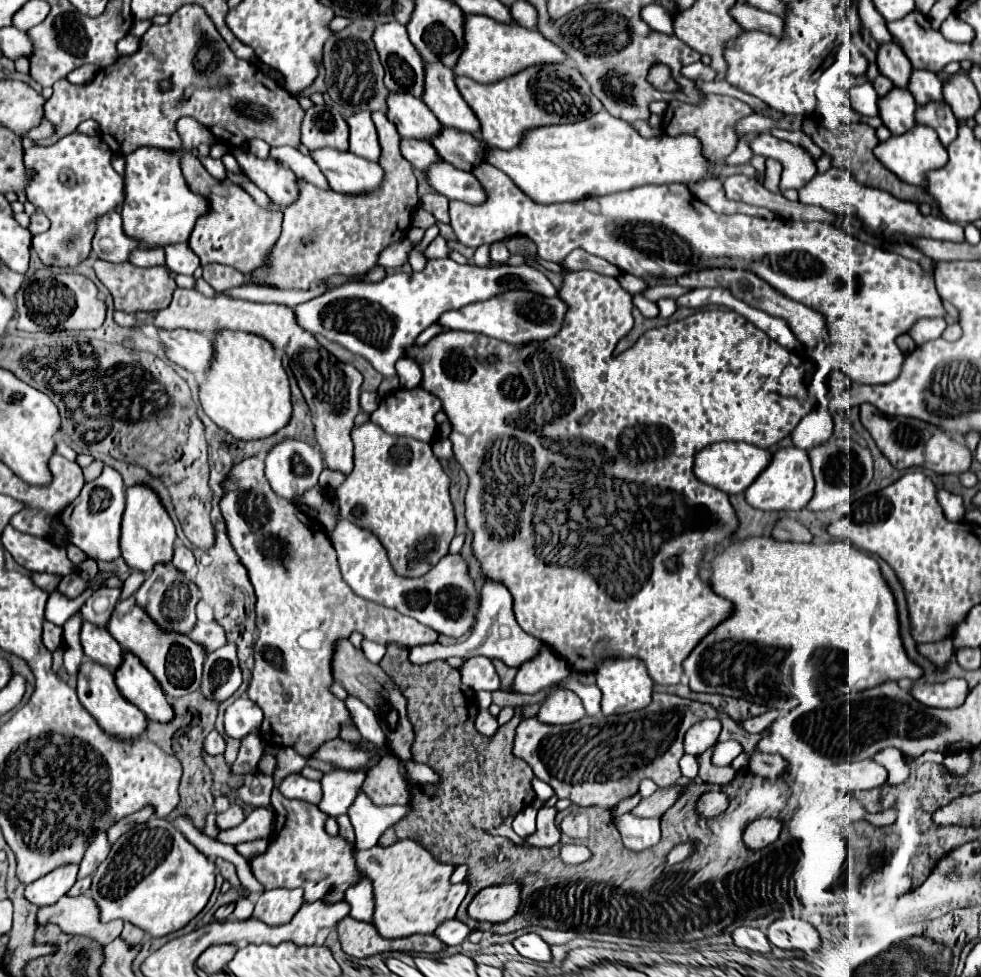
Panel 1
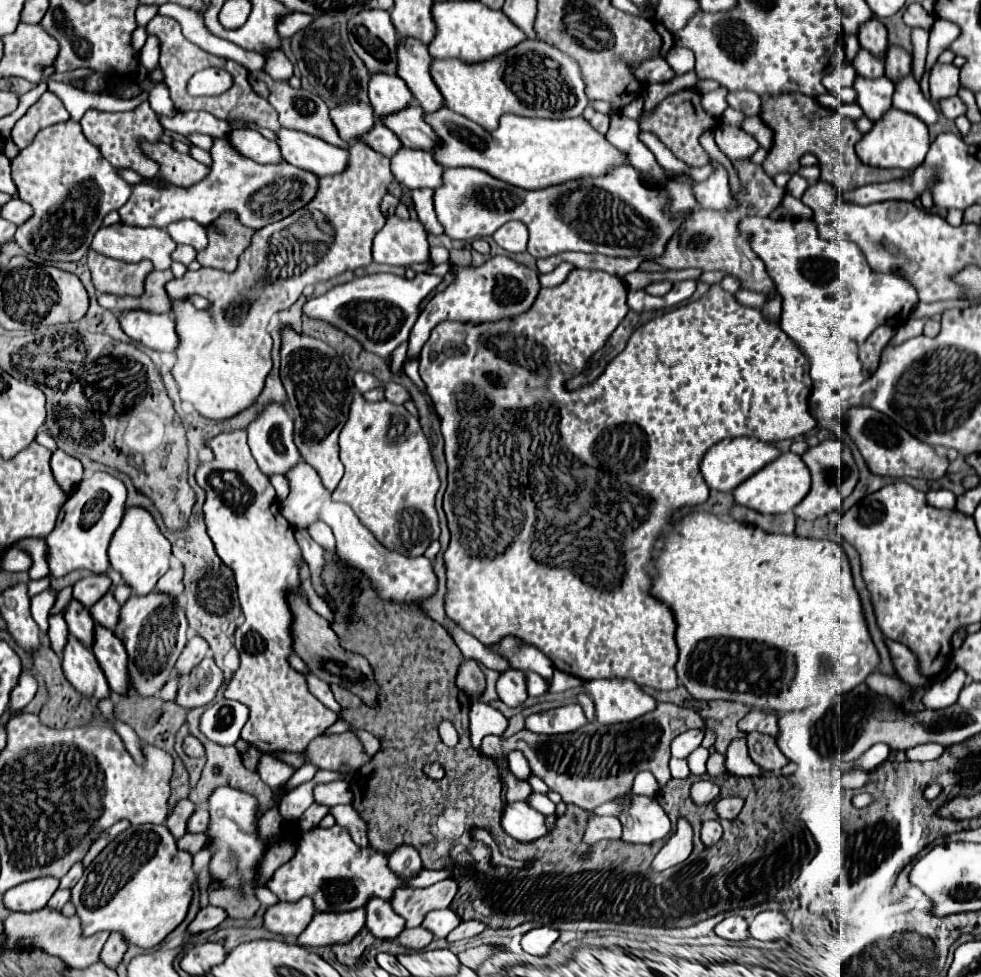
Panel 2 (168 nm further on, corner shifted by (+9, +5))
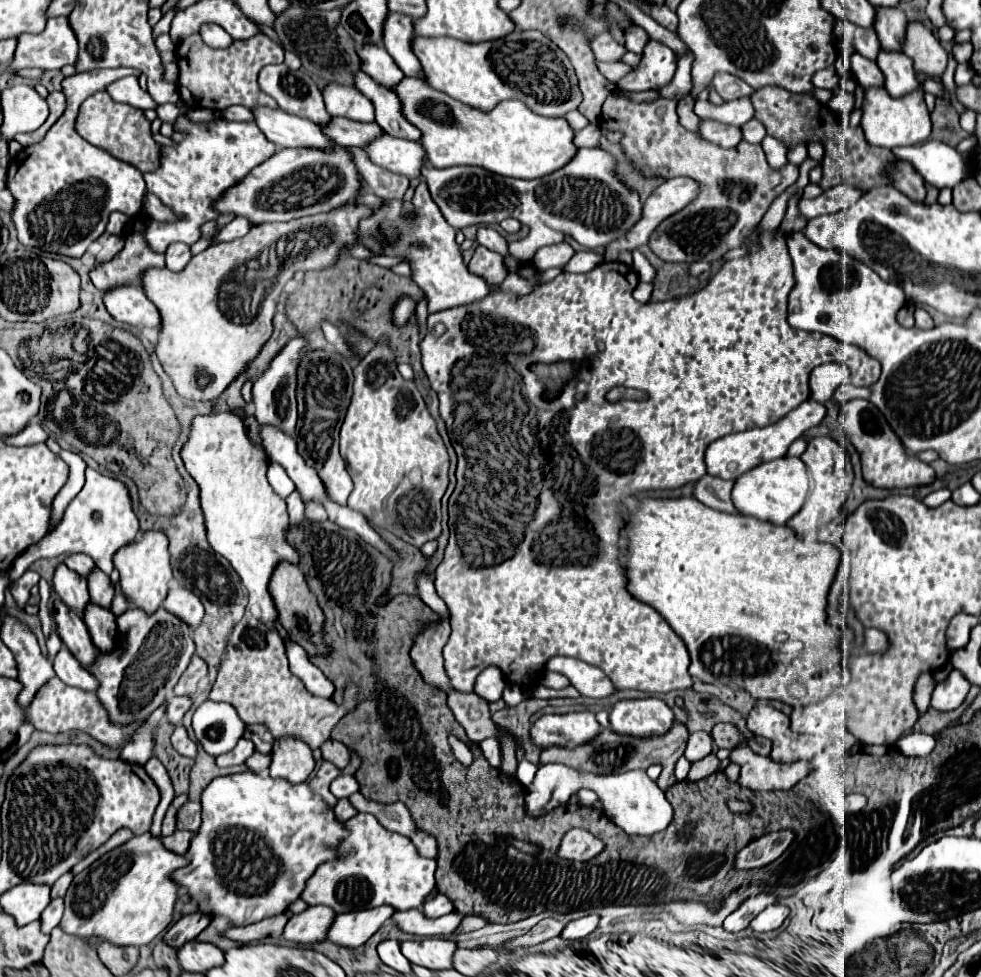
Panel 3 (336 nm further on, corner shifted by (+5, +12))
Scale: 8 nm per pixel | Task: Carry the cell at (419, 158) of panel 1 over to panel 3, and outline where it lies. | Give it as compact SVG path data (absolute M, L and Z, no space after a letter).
M331 118L327 124L321 124L321 130L323 134L327 134L331 142L337 142L339 146L345 146L345 148L351 148L351 146L363 148L365 142L383 134L383 130L379 130L379 124L375 122L363 124L349 118Z

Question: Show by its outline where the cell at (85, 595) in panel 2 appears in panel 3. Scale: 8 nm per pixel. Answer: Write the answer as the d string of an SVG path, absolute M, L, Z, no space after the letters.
M71 554L65 558L65 564L81 576L87 576L91 572L91 568L95 568L95 562L87 554Z

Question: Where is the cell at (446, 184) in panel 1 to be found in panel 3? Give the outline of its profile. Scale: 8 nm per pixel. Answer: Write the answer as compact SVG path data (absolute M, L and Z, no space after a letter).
M381 134L363 148L369 160L385 170L399 172L407 178L421 178L425 150L419 142L407 142L389 134Z

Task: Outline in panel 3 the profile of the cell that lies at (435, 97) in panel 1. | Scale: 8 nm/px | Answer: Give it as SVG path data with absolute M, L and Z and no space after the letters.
M389 12L383 26L383 44L393 56L395 64L403 70L405 76L419 76L423 78L419 60L411 50L413 40L413 20L401 12Z

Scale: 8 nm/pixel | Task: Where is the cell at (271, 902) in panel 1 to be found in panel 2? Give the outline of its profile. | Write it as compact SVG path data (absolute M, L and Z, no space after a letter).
M303 897L295 903L279 901L265 909L263 927L271 933L297 937L307 927L307 921L311 921L311 913L315 913L311 897Z

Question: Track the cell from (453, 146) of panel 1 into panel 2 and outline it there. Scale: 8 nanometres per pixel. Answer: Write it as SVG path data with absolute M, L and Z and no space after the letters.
M417 103L409 105L399 113L393 113L383 123L397 133L397 137L403 141L403 147L435 151L435 147L439 145L437 133L425 121L425 111Z

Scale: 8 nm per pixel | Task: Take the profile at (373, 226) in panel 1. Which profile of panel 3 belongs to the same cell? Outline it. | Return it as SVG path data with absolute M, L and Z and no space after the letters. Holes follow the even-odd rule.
M351 200L329 214L299 218L285 224L253 226L243 238L215 244L193 256L181 272L147 268L141 278L143 290L161 314L155 354L175 390L189 400L215 400L239 376L239 370L259 354L263 342L271 336L275 298L281 294L285 282L293 278L293 272L299 270L299 266L303 272L331 266L337 260L341 246L357 244L357 224L371 212L371 206L355 206ZM313 228L327 230L329 240L325 246L309 248L295 260L285 258L275 272L263 272L267 268L265 258L261 258L265 250L271 250L281 236L295 234L299 230L311 232Z

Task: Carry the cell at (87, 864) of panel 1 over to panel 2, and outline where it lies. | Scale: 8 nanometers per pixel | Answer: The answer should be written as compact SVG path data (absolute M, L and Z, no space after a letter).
M81 861L75 863L75 865L61 877L61 885L59 885L59 887L61 887L61 889L63 889L63 887L73 887L73 885L79 881L79 877L83 875L83 871L85 871L83 863L81 863Z

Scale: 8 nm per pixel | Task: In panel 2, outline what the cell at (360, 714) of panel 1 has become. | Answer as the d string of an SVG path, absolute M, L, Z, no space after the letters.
M309 675L309 677L307 677L307 685L309 685L309 691L311 691L323 705L327 705L329 709L333 709L335 713L341 713L341 711L339 711L339 703L335 701L333 691L331 691L331 687L329 687L327 683L323 683L323 681L317 679L315 675Z

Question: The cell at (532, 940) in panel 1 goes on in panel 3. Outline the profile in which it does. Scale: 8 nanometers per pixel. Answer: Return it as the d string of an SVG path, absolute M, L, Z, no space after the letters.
M591 914L591 916L583 916L579 920L573 920L567 924L567 930L563 930L563 938L585 938L591 932L595 932L599 926L599 916Z

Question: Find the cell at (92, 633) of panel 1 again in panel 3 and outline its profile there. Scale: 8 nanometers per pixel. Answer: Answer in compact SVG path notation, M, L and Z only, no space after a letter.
M59 564L55 568L53 590L77 614L81 614L81 610L85 610L85 606L89 602L87 580L83 576L75 574L73 570L69 570L65 564Z

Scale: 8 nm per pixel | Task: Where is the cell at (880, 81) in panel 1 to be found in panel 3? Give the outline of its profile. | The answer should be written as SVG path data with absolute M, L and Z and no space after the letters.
M855 28L855 36L853 36L853 46L859 54L863 54L865 58L875 60L877 52L879 52L879 40L873 28Z

